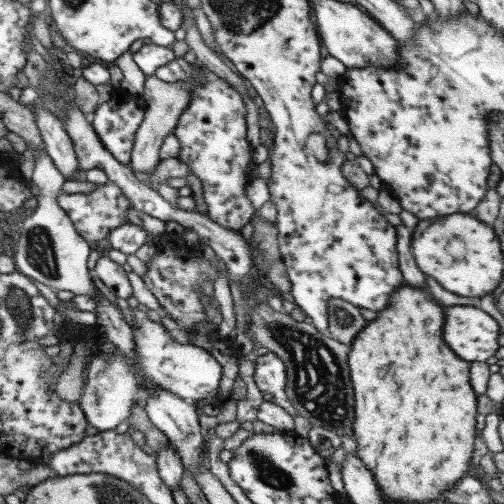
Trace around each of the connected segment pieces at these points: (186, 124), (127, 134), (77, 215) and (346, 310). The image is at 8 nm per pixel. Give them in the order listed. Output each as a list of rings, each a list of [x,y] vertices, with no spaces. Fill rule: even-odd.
[[[204,66],[201,68],[203,78],[199,86],[192,89],[189,104],[174,127],[174,136],[180,141],[180,153],[177,159],[186,162],[190,173],[200,179],[208,217],[224,228],[241,231],[249,226],[256,211],[246,195],[246,188],[251,184],[250,164],[255,163],[252,162],[253,150],[247,139],[247,107],[238,90],[213,74],[208,68]]]
[[[116,94],[97,107],[90,117],[104,148],[118,162],[128,165],[134,148],[134,139],[144,119],[144,106],[133,95]]]
[[[110,182],[106,185],[100,185],[97,190],[88,194],[64,194],[60,189],[56,202],[66,211],[78,234],[92,244],[105,244],[112,229],[128,223],[126,209],[132,207],[130,200],[124,196],[124,193]]]
[[[342,298],[328,300],[328,313],[328,335],[342,344],[351,345],[356,334],[368,324],[360,308]]]

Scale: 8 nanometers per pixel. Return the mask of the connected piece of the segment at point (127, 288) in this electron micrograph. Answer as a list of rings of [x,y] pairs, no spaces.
[[[106,253],[97,260],[95,270],[96,276],[104,282],[112,294],[116,294],[116,297],[127,299],[133,295],[127,266],[114,262]]]

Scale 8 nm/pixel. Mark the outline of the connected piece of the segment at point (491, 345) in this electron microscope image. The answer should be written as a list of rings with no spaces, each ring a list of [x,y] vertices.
[[[452,306],[444,316],[444,342],[468,362],[484,362],[500,347],[498,322],[480,308]]]

